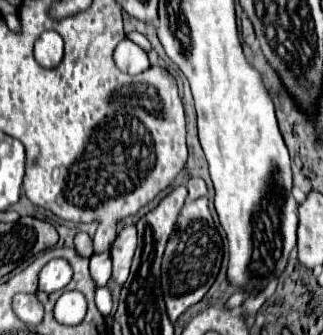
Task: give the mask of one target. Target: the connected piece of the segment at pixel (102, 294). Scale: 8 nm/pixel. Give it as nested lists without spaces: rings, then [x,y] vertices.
[[[96,286],[96,306],[102,316],[110,316],[112,312],[112,294],[106,286]]]

